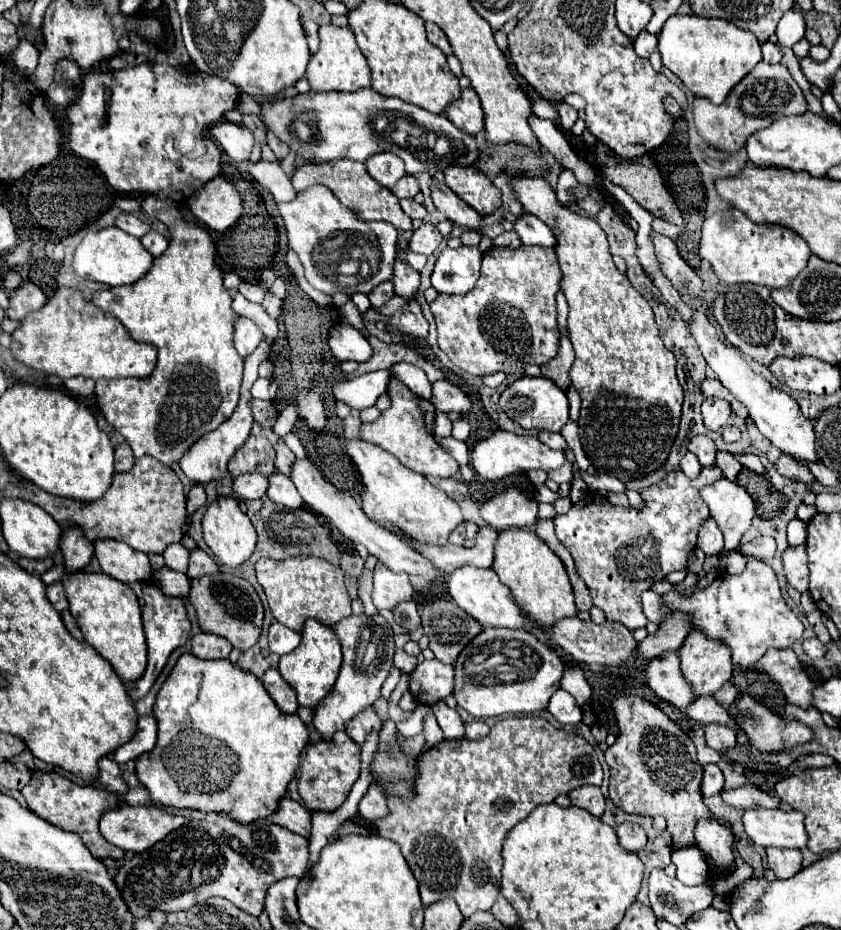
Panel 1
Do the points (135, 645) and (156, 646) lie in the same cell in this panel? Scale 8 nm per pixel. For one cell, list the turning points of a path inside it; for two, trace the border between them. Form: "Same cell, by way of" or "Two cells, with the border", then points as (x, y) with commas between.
Two cells, with the border (126, 683), (136, 681), (141, 675), (144, 675), (147, 666), (147, 644), (142, 624), (142, 608)

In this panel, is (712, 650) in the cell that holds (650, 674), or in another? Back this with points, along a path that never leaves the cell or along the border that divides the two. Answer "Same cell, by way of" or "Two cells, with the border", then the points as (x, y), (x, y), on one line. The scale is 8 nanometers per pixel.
Two cells, with the border (678, 650), (683, 677), (687, 680), (687, 683), (690, 685), (691, 691), (693, 692), (693, 695), (696, 698)

